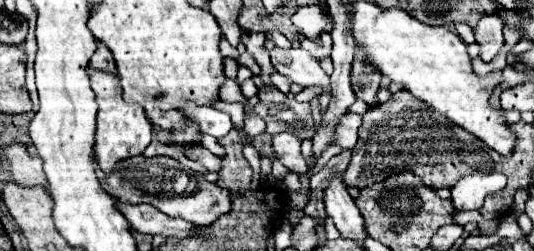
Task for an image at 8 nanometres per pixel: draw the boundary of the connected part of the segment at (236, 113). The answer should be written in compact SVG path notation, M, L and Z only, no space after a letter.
M217 99L213 105L215 109L228 113L234 127L244 129L244 105L241 103L226 103Z

